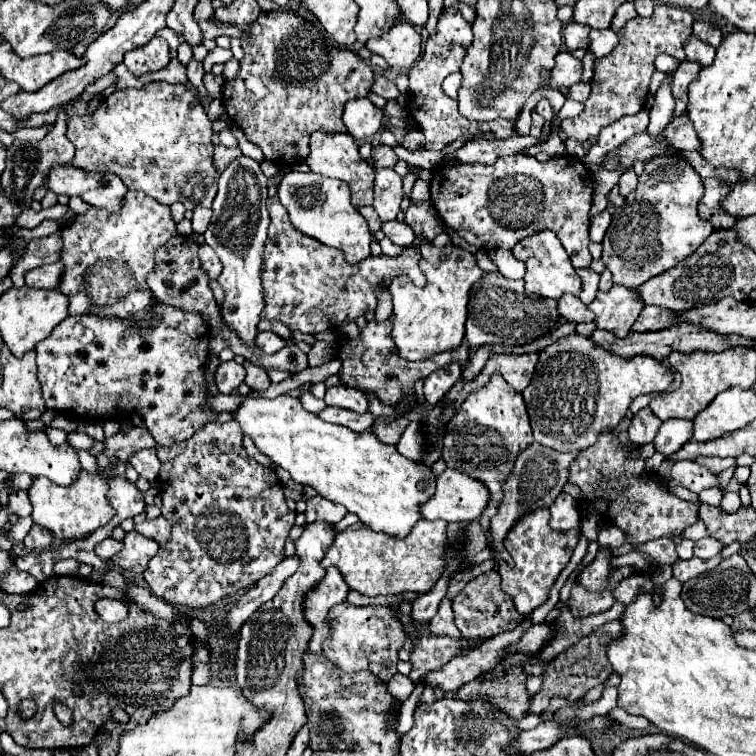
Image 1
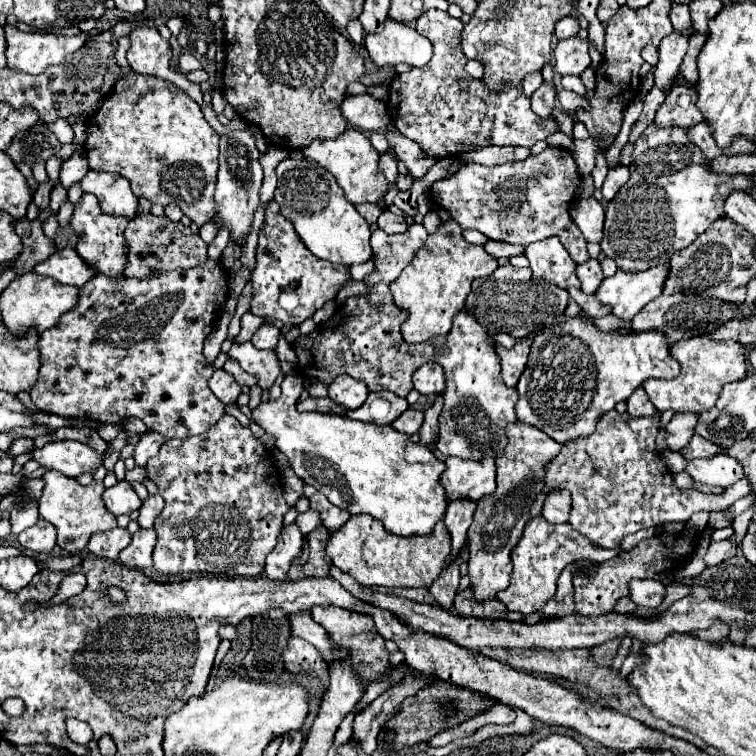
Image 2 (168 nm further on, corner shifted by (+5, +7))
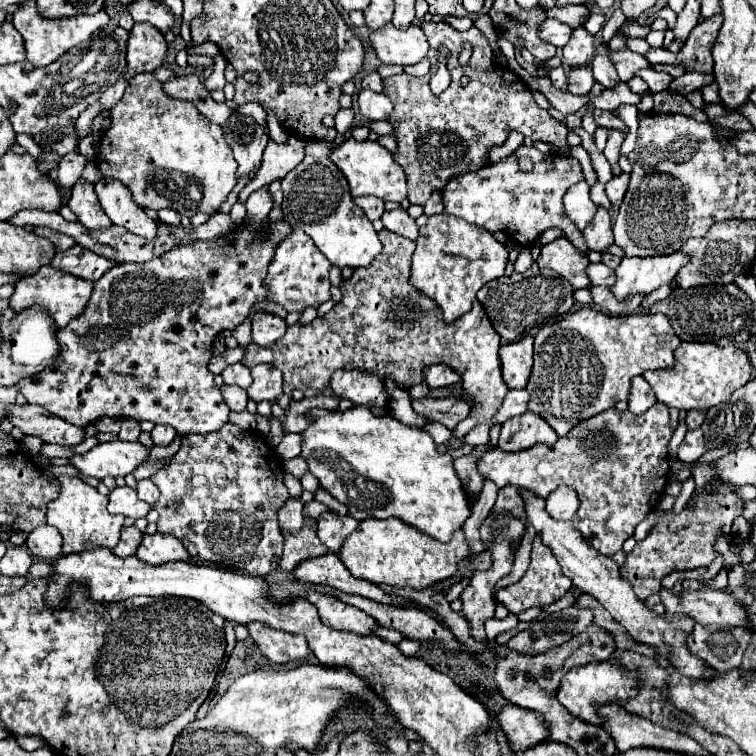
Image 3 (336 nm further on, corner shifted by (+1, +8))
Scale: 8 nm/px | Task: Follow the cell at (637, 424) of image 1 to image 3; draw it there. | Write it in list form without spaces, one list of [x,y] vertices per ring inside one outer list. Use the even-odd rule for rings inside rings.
[[[643,377],[631,379],[631,395],[629,395],[629,399],[627,399],[627,403],[629,403],[627,409],[629,409],[631,413],[641,415],[641,413],[645,413],[649,407],[653,407],[655,401],[657,401],[657,399],[655,399],[653,391],[651,391],[649,383],[647,383]]]

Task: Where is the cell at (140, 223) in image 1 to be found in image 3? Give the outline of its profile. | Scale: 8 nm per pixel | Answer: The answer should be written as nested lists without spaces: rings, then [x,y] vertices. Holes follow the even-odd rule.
[[[79,179],[75,183],[75,187],[71,189],[67,205],[71,207],[71,211],[79,217],[79,221],[87,229],[107,229],[107,227],[111,227],[111,221],[103,213],[101,205],[99,205],[99,199],[95,195],[95,189],[89,181]]]

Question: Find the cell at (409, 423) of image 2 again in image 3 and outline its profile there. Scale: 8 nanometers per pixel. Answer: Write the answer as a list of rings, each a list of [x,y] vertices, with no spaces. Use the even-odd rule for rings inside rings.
[[[421,397],[411,401],[413,409],[429,419],[443,423],[447,429],[457,427],[469,415],[469,401],[465,397]]]

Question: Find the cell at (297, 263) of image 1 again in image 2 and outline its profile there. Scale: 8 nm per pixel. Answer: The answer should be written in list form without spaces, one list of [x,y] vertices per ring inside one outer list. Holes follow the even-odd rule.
[[[269,200],[265,206],[265,222],[259,230],[257,264],[253,270],[253,298],[251,314],[277,318],[285,326],[301,324],[309,320],[315,310],[323,308],[325,302],[335,300],[337,292],[351,280],[349,266],[331,264],[319,260],[305,244],[301,244],[295,226],[281,214],[279,204]]]

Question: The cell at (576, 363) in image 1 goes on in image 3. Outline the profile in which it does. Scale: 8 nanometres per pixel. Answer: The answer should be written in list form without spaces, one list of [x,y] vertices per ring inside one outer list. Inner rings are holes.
[[[583,307],[567,317],[541,327],[535,335],[535,365],[527,391],[531,393],[529,411],[541,415],[559,437],[583,419],[589,419],[605,409],[615,407],[617,401],[627,401],[631,377],[643,375],[647,369],[665,369],[673,365],[673,351],[681,339],[675,335],[669,319],[663,313],[635,313],[635,315],[603,315],[597,309]]]

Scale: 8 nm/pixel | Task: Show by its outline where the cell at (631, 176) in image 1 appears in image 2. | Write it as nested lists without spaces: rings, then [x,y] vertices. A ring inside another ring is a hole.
[[[617,166],[617,168],[611,168],[609,174],[607,174],[607,180],[603,182],[603,188],[601,188],[601,194],[605,200],[611,200],[617,190],[627,182],[627,176],[629,176],[629,168],[627,166]]]

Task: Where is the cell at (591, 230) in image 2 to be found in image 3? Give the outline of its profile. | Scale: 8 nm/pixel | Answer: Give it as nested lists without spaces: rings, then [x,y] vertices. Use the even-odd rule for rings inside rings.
[[[599,207],[595,219],[583,229],[583,237],[585,237],[585,243],[587,243],[589,251],[605,253],[607,247],[613,243],[611,217],[609,217],[609,213],[603,207]]]

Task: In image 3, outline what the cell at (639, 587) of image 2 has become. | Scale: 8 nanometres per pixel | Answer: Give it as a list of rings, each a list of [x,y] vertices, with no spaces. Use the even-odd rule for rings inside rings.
[[[669,589],[659,591],[667,613],[691,613],[691,617],[701,625],[721,625],[721,627],[745,627],[747,629],[747,611],[737,603],[733,595],[725,591],[683,591],[681,597],[673,595]]]

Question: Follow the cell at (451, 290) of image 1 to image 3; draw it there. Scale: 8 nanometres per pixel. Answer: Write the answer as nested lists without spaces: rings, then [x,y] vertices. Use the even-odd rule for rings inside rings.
[[[449,213],[429,217],[427,223],[419,227],[419,237],[415,243],[417,249],[413,253],[409,283],[437,301],[447,323],[453,323],[471,309],[477,291],[485,283],[503,277],[509,255],[507,247],[499,243],[491,231]]]

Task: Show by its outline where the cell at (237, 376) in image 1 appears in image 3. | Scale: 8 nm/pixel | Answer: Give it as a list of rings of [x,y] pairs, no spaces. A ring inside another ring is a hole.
[[[223,385],[221,393],[223,393],[223,401],[227,403],[227,407],[231,411],[245,411],[245,405],[247,405],[247,391],[245,389],[235,387],[235,385]]]

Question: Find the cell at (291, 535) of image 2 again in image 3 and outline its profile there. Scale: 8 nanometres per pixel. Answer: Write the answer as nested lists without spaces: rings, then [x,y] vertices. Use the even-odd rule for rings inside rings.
[[[287,499],[287,503],[279,509],[279,523],[283,533],[295,533],[303,527],[303,501],[297,499]]]

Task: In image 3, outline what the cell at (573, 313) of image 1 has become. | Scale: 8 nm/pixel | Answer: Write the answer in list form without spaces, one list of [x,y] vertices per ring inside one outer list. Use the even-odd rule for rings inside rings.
[[[591,287],[591,295],[593,295],[593,303],[597,305],[597,309],[609,315],[637,313],[641,309],[641,301],[645,299],[645,295],[631,295],[631,299],[619,301],[609,291],[609,287]]]

